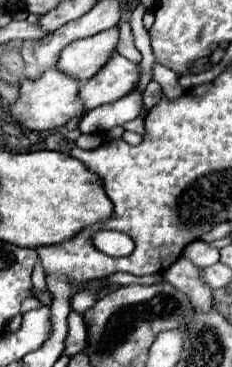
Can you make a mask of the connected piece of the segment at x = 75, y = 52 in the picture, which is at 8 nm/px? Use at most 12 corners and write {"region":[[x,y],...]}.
{"region":[[117,27],[77,39],[55,67],[85,83],[117,47]]}

